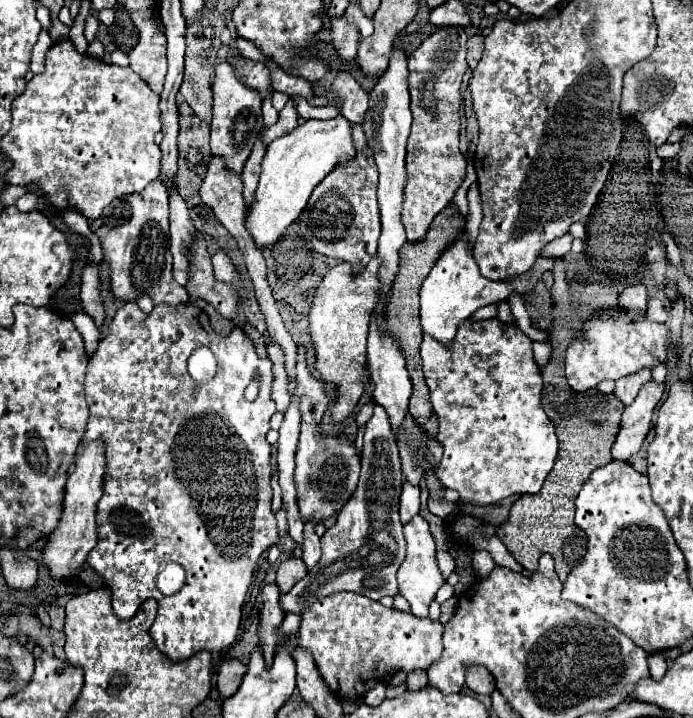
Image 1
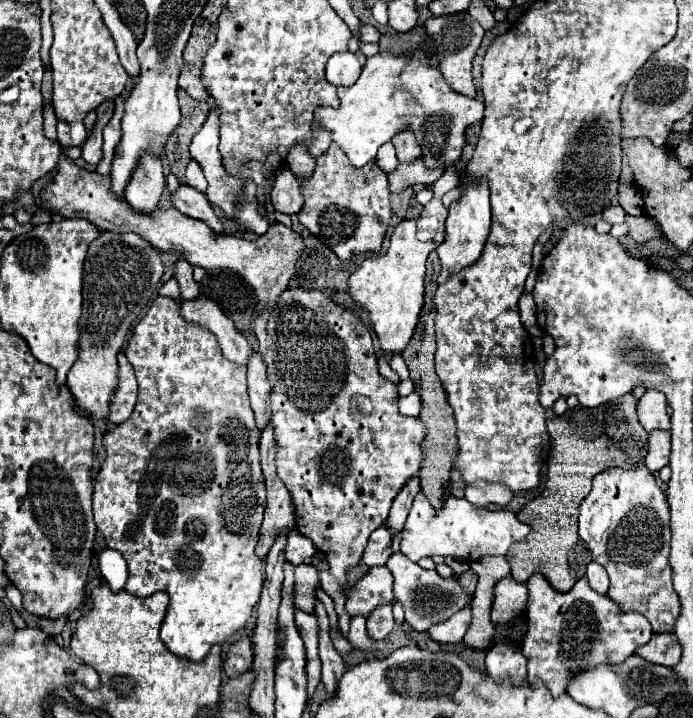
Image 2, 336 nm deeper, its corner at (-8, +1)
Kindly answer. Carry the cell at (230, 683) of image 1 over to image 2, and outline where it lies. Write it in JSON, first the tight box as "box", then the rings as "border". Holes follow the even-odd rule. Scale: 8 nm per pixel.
{"box":[224,636,254,678],"border":[[[246,636],[236,640],[226,652],[226,660],[224,660],[226,676],[234,678],[238,674],[244,674],[250,668],[252,660],[254,660],[254,656],[252,656],[252,642]]]}

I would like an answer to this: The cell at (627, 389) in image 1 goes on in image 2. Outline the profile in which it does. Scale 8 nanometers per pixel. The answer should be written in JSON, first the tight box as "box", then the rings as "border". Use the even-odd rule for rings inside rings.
{"box":[638,390,670,432],"border":[[[646,390],[646,394],[638,400],[638,418],[646,432],[652,430],[670,430],[670,414],[666,412],[668,402],[662,392]]]}

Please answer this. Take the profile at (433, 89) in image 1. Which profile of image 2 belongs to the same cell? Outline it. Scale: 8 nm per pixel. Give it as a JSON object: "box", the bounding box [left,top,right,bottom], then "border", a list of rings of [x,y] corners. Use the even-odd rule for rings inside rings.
{"box":[426,12,484,98],"border":[[[458,12],[458,14],[450,14],[450,16],[430,18],[426,22],[426,30],[428,30],[428,36],[432,40],[432,50],[436,54],[438,66],[440,66],[446,82],[450,84],[450,88],[474,98],[476,88],[472,84],[472,58],[482,42],[484,28],[474,18],[470,18],[468,12]]]}

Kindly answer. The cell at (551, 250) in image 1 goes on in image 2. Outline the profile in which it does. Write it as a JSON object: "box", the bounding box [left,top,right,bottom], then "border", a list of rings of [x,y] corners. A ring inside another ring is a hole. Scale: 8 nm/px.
{"box":[602,206,626,224],"border":[[[609,206],[603,213],[602,217],[610,224],[622,223],[625,220],[626,212],[620,206]]]}

